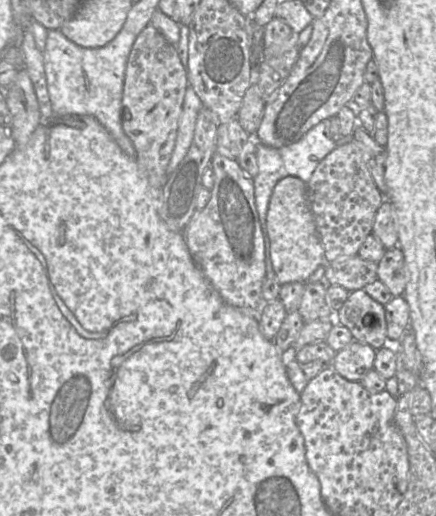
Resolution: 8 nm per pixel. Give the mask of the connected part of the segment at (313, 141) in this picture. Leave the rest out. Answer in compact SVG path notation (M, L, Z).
M330 119L323 120L313 126L297 142L281 147L273 148L258 143L253 138L252 147L256 150L258 173L253 178L255 205L259 215L261 228L264 237L267 234L266 216L269 208L270 198L275 185L282 178L295 176L307 183L318 164L334 149L337 148L336 142L330 137Z

